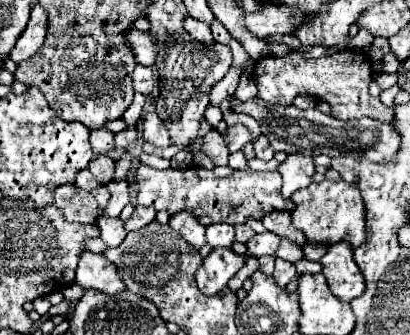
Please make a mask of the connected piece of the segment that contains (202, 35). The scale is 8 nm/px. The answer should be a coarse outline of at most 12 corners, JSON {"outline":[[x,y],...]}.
{"outline":[[191,16],[183,20],[183,28],[203,44],[213,44],[209,24]]}

